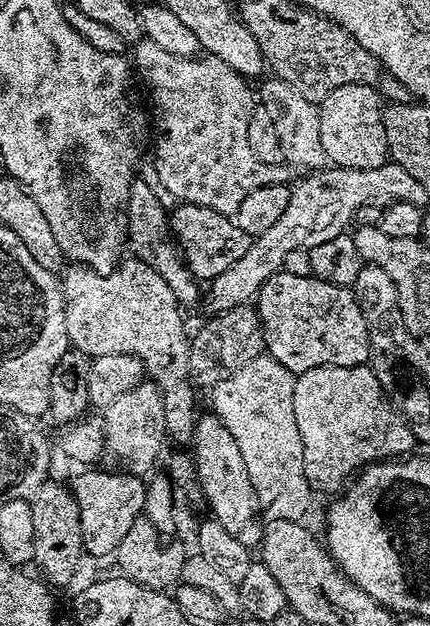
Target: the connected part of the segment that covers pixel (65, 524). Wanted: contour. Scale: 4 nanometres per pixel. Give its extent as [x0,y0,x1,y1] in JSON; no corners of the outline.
[32,481,84,587]

